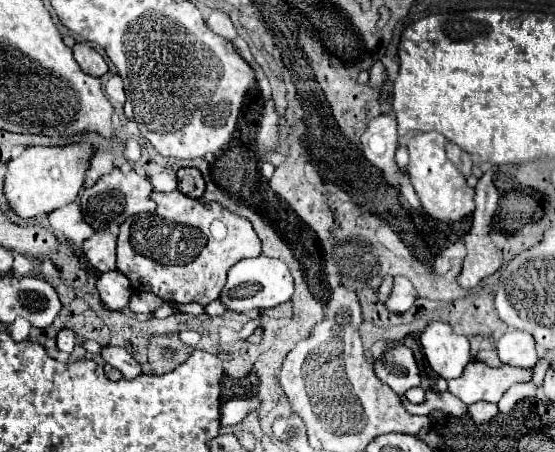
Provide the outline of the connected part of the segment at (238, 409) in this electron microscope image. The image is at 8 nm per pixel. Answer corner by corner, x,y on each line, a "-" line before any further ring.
235,396
221,406
221,426
235,426
251,412
259,410
261,400
257,396

